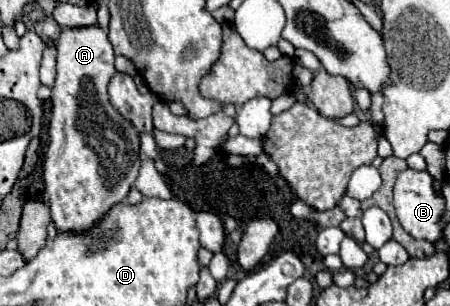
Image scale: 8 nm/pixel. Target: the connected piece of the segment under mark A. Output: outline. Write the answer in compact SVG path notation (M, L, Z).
M96 25L84 29L62 29L60 39L56 41L56 49L58 75L52 89L50 143L44 161L44 185L56 229L88 229L92 221L98 221L116 201L122 201L128 195L140 169L140 141L138 131L110 105L106 95L108 81L116 73L108 35Z

